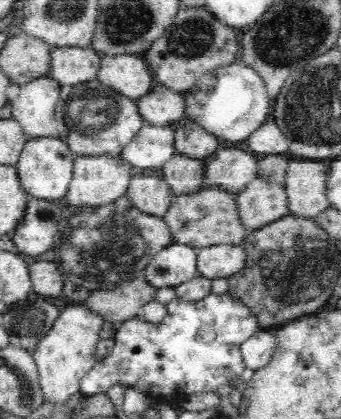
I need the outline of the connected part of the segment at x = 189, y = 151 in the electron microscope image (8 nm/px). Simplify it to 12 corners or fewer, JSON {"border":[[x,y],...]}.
{"border":[[194,121],[175,126],[176,153],[202,160],[220,147]]}

